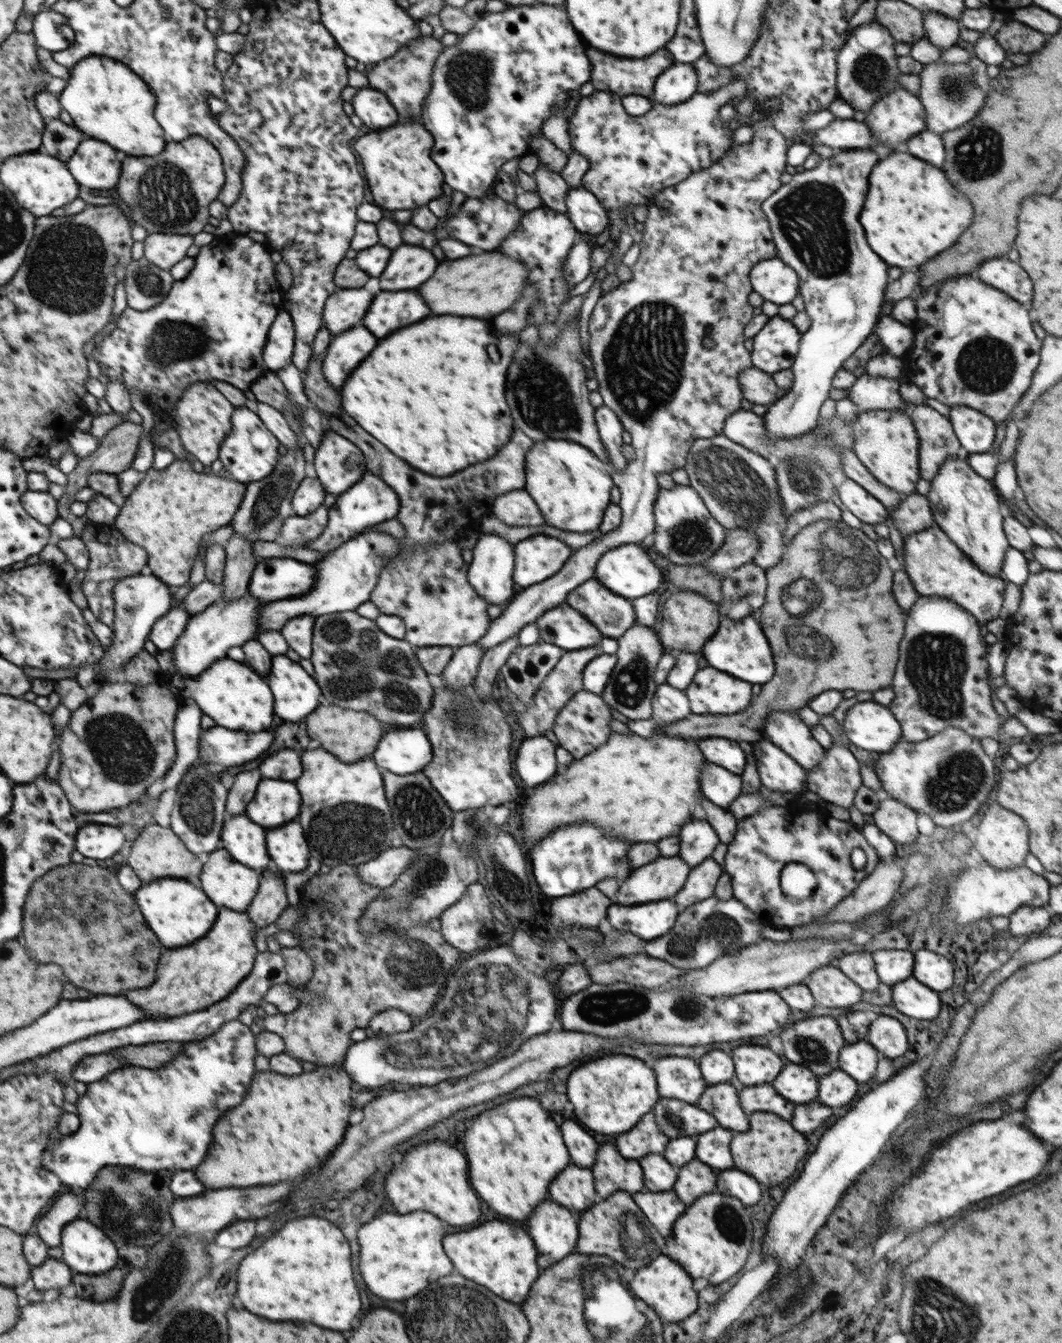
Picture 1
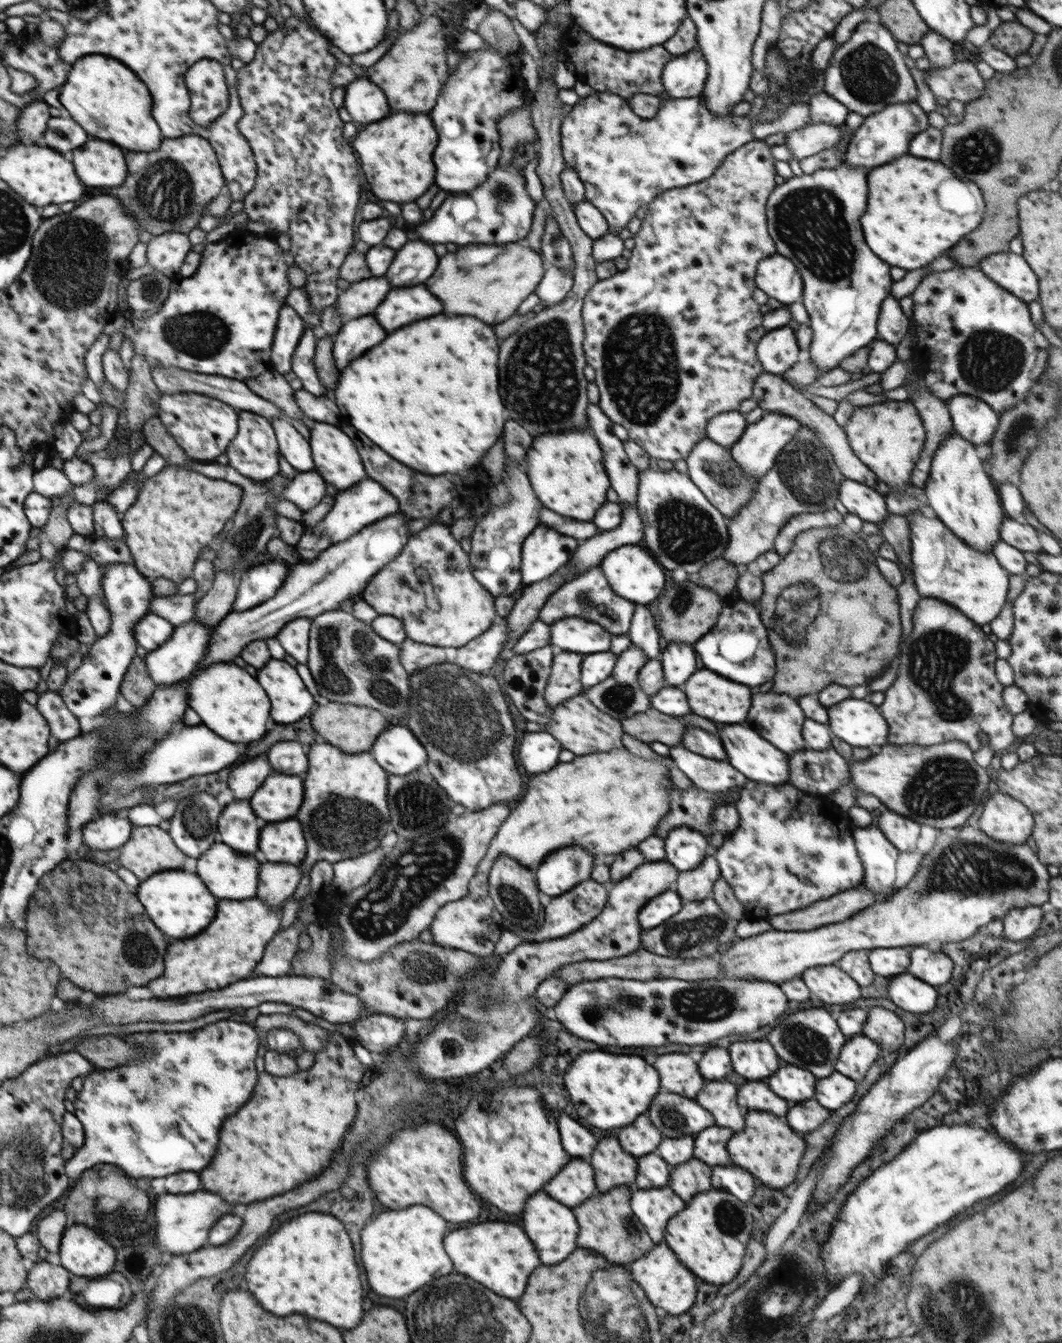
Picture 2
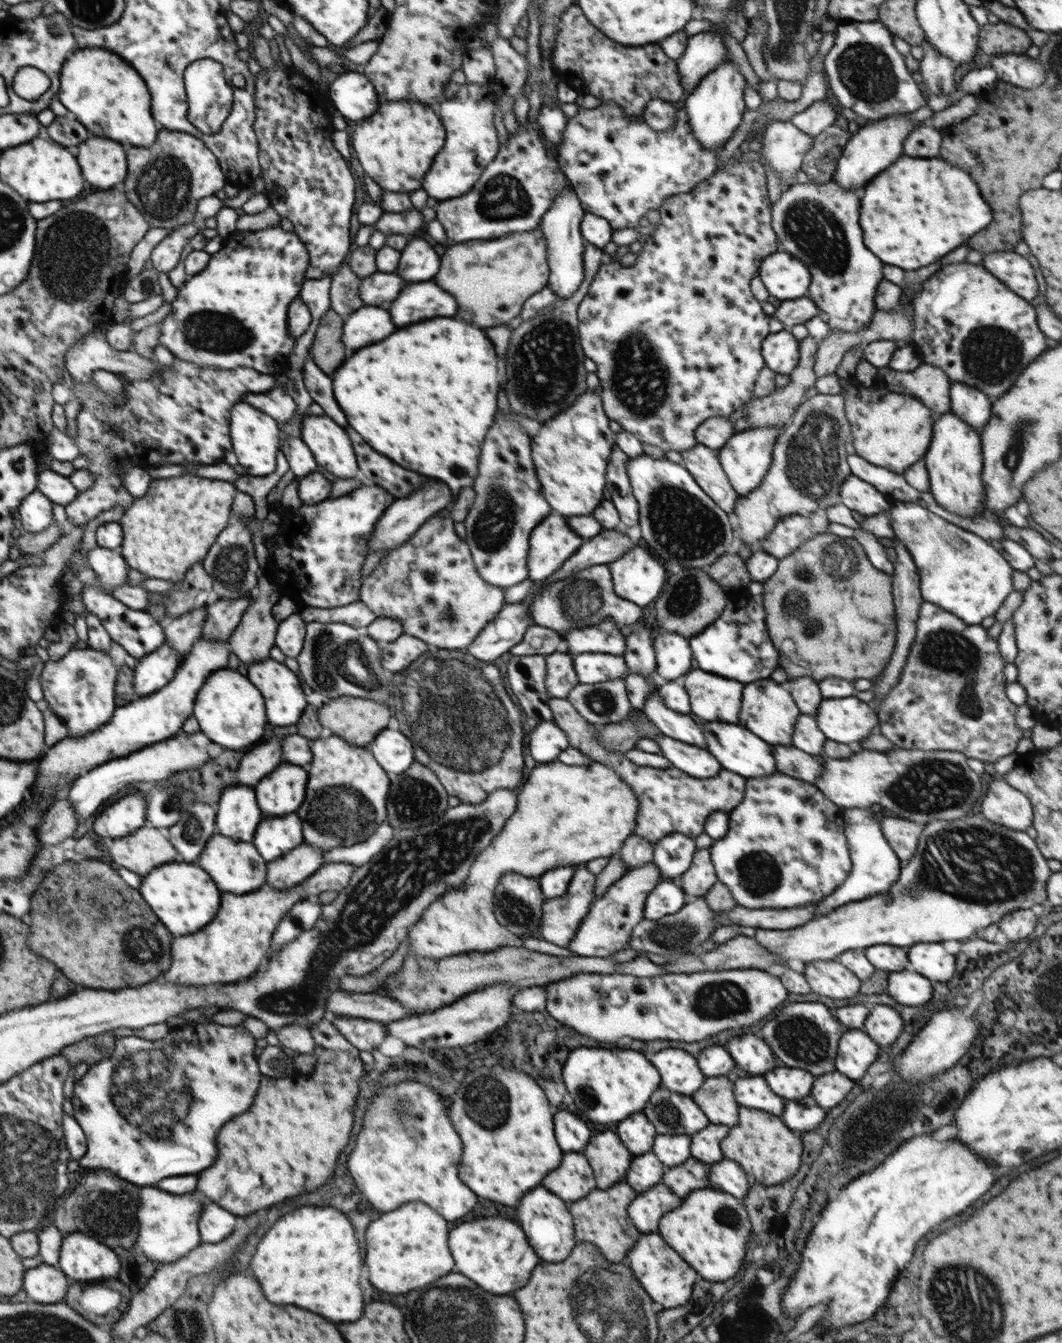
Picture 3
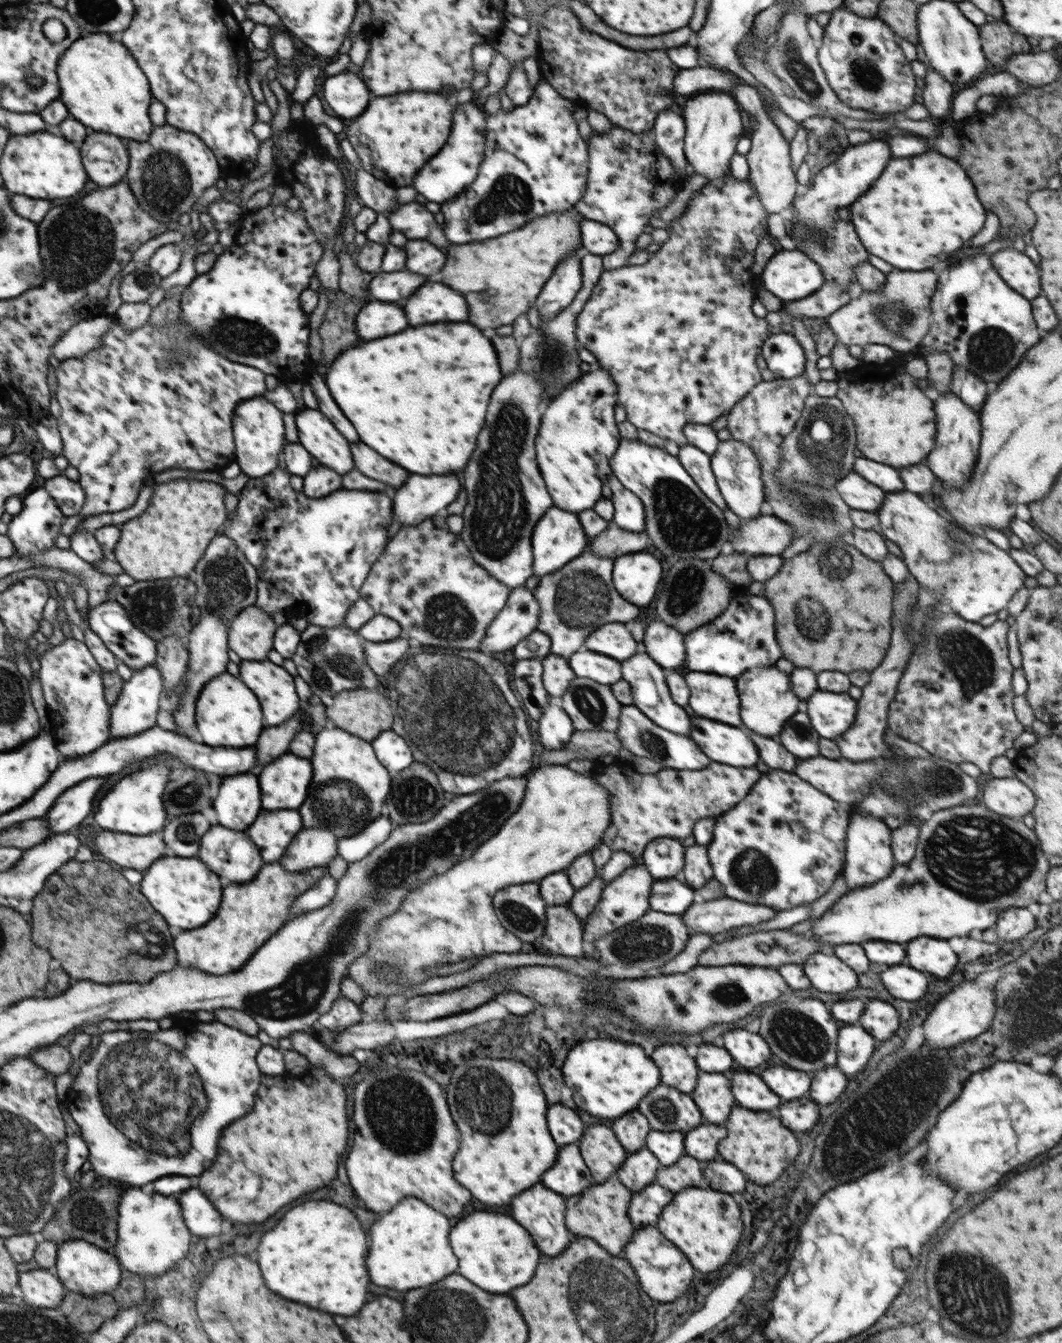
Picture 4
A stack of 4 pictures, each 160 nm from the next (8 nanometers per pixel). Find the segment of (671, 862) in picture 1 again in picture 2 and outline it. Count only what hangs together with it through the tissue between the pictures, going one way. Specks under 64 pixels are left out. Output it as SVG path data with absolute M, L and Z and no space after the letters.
M646 861L627 876L626 879L620 880L617 884L611 884L609 887L608 901L602 912L594 918L592 922L585 924L580 930L554 940L542 942L527 941L517 945L511 952L504 955L500 962L497 962L499 967L493 973L493 980L484 986L484 994L478 998L478 1006L484 1010L492 1010L495 1006L518 1004L520 999L525 999L535 994L538 985L543 981L553 976L553 972L558 970L565 964L571 962L582 962L586 960L610 960L612 958L620 958L642 948L641 937L643 928L640 926L638 915L641 908L648 903L652 898L662 894L667 890L673 889L679 872L675 866L672 866L668 861Z

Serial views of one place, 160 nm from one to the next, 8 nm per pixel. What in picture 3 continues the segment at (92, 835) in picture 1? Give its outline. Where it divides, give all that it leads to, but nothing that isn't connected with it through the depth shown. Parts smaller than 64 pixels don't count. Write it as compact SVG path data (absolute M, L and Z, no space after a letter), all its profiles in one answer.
M133 790L118 802L107 807L93 823L93 830L107 841L116 840L131 835L144 824L146 820L146 798L144 793Z

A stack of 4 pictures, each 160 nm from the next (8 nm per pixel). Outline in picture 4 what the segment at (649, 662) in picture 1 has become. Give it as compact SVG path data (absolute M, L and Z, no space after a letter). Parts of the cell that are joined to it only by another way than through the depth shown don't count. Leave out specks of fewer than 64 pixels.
M574 677L561 696L562 710L572 719L576 731L616 732L623 704L613 695L611 685Z

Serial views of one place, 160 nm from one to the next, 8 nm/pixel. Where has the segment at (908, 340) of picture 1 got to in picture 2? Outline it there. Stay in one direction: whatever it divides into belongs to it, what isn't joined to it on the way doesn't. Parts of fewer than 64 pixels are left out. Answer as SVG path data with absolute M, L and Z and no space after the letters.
M889 294L881 304L877 320L877 339L883 339L895 347L909 334L910 319L900 309L897 298Z

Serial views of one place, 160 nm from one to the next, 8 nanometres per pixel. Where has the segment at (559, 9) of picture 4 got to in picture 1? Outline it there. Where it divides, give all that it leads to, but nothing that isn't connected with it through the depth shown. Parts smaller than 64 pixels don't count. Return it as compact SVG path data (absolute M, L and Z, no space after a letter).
M586 48L586 54L590 58L591 64L591 77L596 91L606 91L618 94L621 97L626 95L642 95L651 98L653 94L653 88L656 79L667 68L670 68L673 63L673 57L668 50L658 50L654 56L648 56L648 58L642 58L642 60L632 60L632 58L616 58L616 56L610 56L610 54L604 54L596 48Z

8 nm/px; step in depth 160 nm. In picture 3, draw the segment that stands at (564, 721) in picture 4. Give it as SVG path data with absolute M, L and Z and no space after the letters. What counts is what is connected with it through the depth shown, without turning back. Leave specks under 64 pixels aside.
M553 720L538 723L533 729L528 740L528 750L538 764L556 761L558 754L568 748L566 733Z

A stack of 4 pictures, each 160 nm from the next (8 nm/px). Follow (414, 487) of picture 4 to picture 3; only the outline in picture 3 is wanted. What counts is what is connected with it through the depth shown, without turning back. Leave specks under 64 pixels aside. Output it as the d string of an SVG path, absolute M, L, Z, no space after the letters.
M428 482L426 486L422 486L418 492L414 492L412 496L406 498L398 498L384 511L384 514L374 526L372 537L369 538L369 552L374 550L394 550L402 546L407 540L410 540L424 522L441 511L449 508L455 497L450 494L450 488L444 482Z

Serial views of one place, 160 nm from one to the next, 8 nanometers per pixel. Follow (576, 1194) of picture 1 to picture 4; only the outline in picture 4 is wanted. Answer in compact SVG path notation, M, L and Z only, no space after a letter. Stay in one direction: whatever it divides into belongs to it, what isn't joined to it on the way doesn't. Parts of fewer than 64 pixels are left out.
M570 1144L560 1150L556 1164L546 1170L546 1174L542 1174L540 1182L562 1196L576 1196L582 1190L590 1188L594 1178L580 1156L580 1148L576 1144Z

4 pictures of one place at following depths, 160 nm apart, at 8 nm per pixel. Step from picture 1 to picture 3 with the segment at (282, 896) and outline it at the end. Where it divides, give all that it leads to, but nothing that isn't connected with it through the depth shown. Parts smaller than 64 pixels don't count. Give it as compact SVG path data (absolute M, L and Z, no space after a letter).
M303 841L300 846L267 863L265 882L276 891L286 891L306 881L324 864L323 849Z

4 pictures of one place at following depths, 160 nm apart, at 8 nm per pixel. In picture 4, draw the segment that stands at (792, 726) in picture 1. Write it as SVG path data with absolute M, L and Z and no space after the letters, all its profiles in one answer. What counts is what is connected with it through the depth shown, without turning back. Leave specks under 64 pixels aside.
M774 667L756 668L736 678L736 688L742 700L742 722L760 736L777 739L786 721L800 710L800 699L793 693L790 677Z

